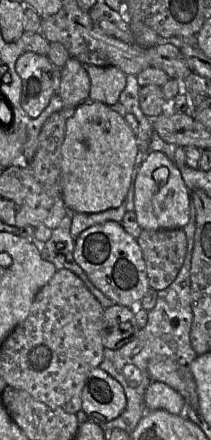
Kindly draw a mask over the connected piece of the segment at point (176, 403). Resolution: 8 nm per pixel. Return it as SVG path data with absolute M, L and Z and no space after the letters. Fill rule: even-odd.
M152 381L148 385L144 402L147 410L163 409L172 414L185 416L186 401L183 396L160 381Z

